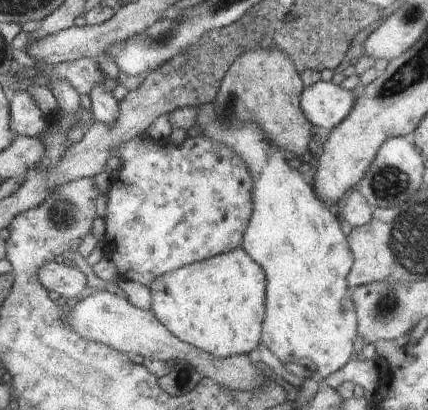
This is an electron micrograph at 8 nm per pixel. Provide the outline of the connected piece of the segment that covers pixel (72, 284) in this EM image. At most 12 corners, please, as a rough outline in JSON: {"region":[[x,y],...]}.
{"region":[[44,263],[38,279],[61,301],[82,295],[86,276],[79,268]]}

